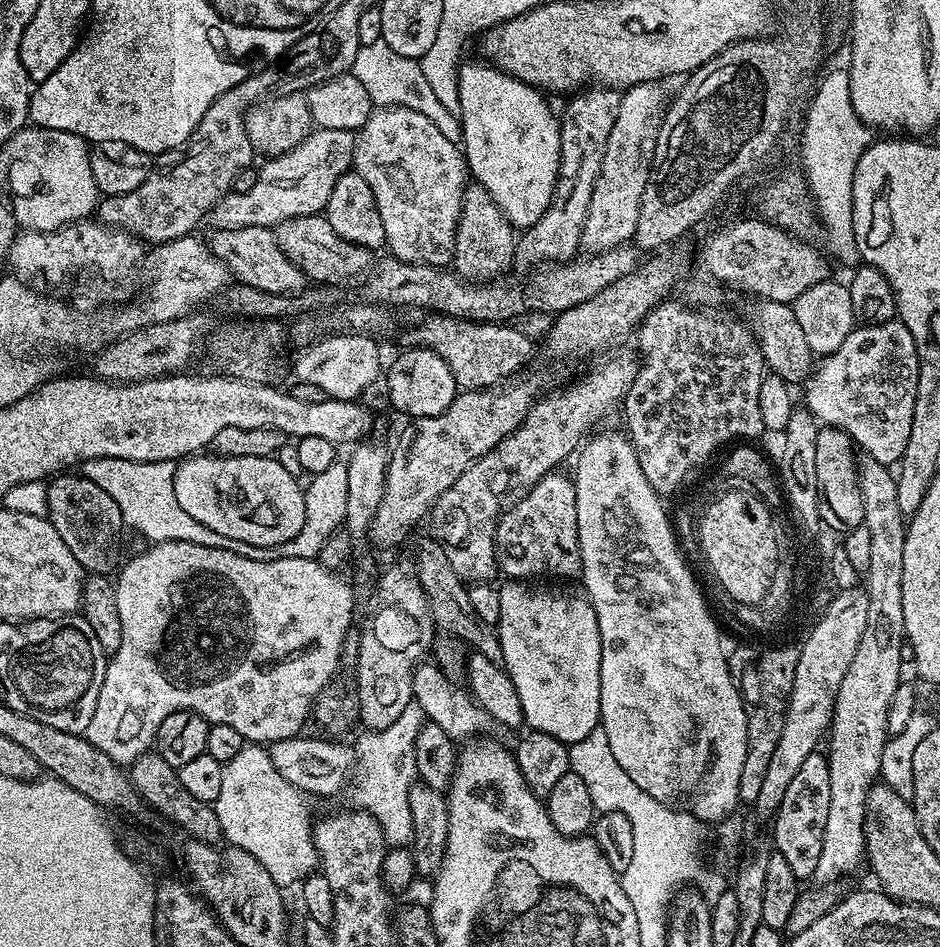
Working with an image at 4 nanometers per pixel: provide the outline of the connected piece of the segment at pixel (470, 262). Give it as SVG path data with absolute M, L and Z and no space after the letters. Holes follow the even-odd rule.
M469 183L464 192L462 210L458 218L458 230L454 242L454 254L451 267L457 276L473 282L492 282L503 277L509 267L513 267L516 258L517 229L498 210L494 198L490 198L488 191L480 184ZM501 275L501 276L500 276Z

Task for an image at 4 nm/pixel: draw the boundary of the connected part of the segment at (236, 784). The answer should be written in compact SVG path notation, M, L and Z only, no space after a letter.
M245 747L234 761L223 765L221 793L214 807L225 841L252 854L276 885L287 888L311 875L319 863L319 856L312 852L314 820L305 795L290 786L272 764L250 764L258 752L257 747Z

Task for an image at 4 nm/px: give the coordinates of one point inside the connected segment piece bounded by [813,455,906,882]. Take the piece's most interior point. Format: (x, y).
(858, 732)

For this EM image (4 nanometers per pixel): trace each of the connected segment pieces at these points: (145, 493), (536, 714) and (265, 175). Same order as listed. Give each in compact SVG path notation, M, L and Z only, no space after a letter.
M122 458L88 459L80 466L82 477L94 482L115 500L120 508L121 518L125 527L136 530L140 535L148 538L149 543L162 541L186 541L194 545L212 546L214 549L230 550L244 558L255 561L268 561L272 558L269 548L250 546L249 543L225 538L202 525L190 514L183 510L178 503L174 491L174 478L177 465L170 460L159 460L154 463L139 463L137 460Z
M508 580L499 585L502 610L498 635L504 659L502 667L514 682L514 690L518 690L518 699L522 701L524 724L531 731L548 734L559 742L570 745L582 742L582 738L586 738L590 730L601 727L602 638L594 606L583 591L571 592L568 588L547 588L544 584L547 583L531 584Z
M316 128L306 137L302 143L298 146L294 146L294 150L290 150L286 154L281 156L273 156L263 161L264 165L259 165L258 168L258 182L254 182L254 186L250 190L245 192L229 192L227 196L223 198L212 207L210 213L210 224L213 229L218 228L241 228L242 226L258 226L259 228L275 229L276 225L286 222L290 218L302 218L303 216L315 216L323 213L326 202L330 198L330 190L334 190L334 182L338 182L338 178L342 178L342 174L346 174L353 167L356 158L356 138L357 133L347 132L346 130L326 130L325 128Z

